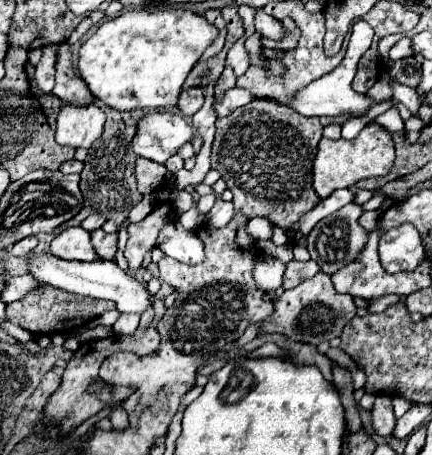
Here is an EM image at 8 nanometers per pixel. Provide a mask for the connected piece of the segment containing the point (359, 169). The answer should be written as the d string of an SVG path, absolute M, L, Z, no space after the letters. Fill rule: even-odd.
M369 123L355 139L321 139L317 147L317 155L313 159L313 189L317 191L319 199L329 197L335 189L353 187L361 179L369 177L383 177L391 171L395 159L395 145L391 133L379 127L377 123Z

